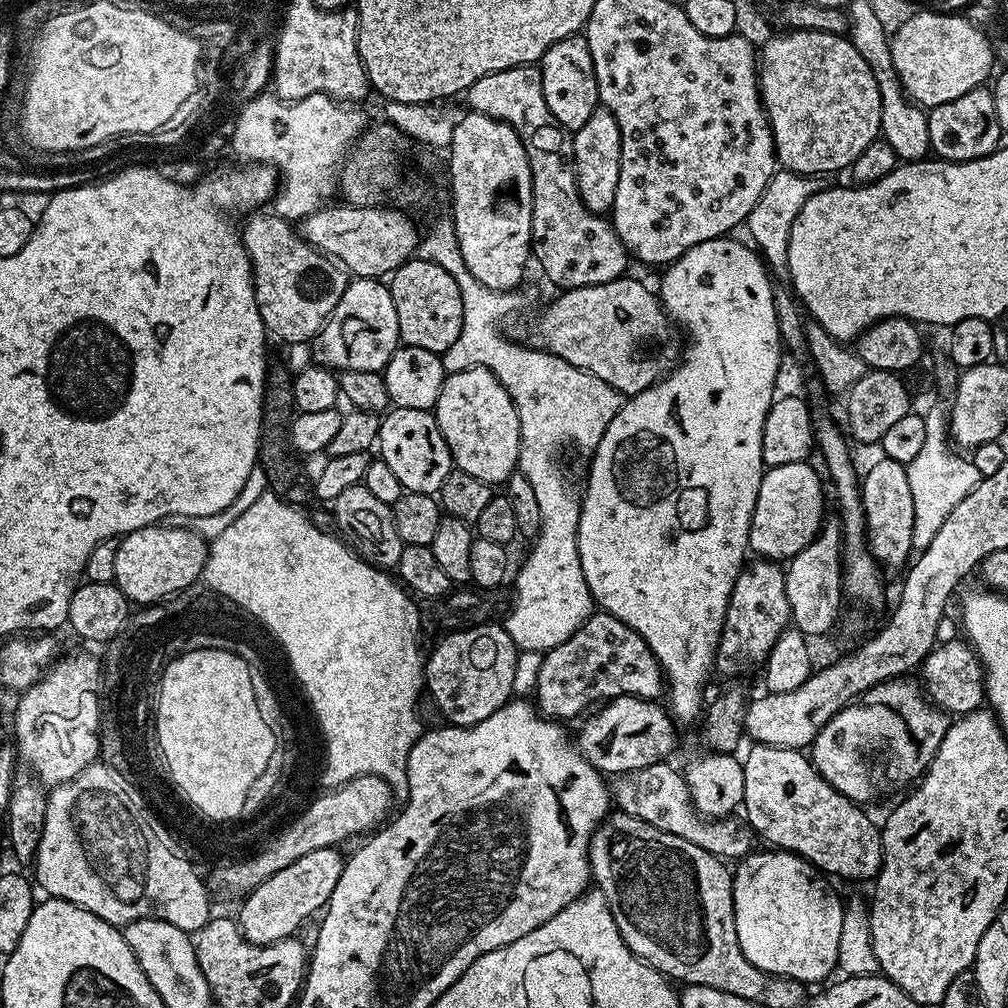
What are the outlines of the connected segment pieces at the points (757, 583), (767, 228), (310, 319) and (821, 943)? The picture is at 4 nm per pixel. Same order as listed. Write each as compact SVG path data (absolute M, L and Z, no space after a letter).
M756 558L745 563L734 582L732 601L724 616L724 629L720 632L720 645L716 647L715 671L724 676L736 676L747 668L759 669L765 663L771 648L790 627L792 610L787 597L785 569L779 563Z
M778 170L770 178L766 190L762 190L762 198L758 198L754 210L750 210L746 229L748 228L749 234L752 235L751 243L758 249L771 275L777 281L788 280L790 230L794 226L794 218L798 218L798 210L802 210L802 206L806 206L808 199L815 192L819 192L821 187L821 181L815 176L803 176L797 172Z
M253 211L245 220L248 221L242 224L242 239L244 249L247 250L252 263L254 294L258 302L258 314L262 314L265 329L273 337L276 335L278 339L285 340L288 344L304 344L307 340L308 343L315 341L325 322L331 318L334 306L338 306L342 294L348 289L349 273L332 257L325 256L313 244L309 244L297 229L295 232L292 229L295 227L289 221L271 211Z
M767 851L749 852L732 872L734 922L742 954L769 976L794 978L805 986L812 986L819 980L827 981L827 976L838 968L838 937L842 934L845 901L827 884L825 873L809 860L803 860L794 852Z

